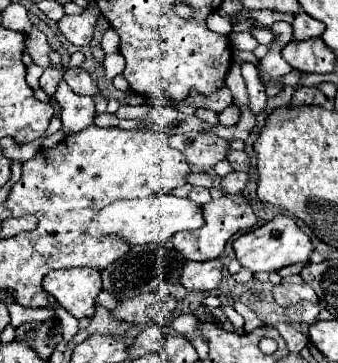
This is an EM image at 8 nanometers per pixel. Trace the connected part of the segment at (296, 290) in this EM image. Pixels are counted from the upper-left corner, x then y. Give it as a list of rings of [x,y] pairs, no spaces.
[[[287,283],[275,285],[273,297],[275,297],[277,305],[281,305],[283,309],[287,309],[289,305],[295,305],[295,303],[299,303],[299,301],[319,303],[315,291],[313,291],[307,283],[301,283],[301,285],[287,285]]]

